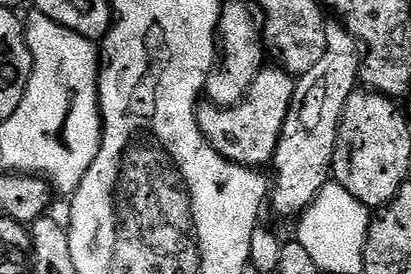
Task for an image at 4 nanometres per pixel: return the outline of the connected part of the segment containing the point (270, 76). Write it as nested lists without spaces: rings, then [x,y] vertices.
[[[280,66],[269,67],[262,67],[249,93],[233,108],[221,108],[218,104],[205,102],[197,110],[197,124],[209,145],[232,164],[243,164],[254,170],[272,161],[291,98],[297,89],[297,80],[292,72]]]

